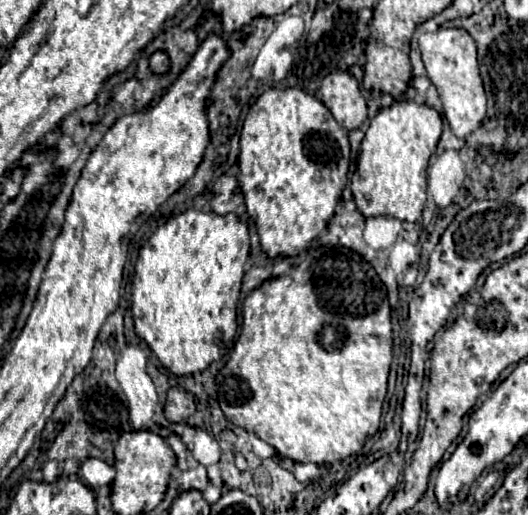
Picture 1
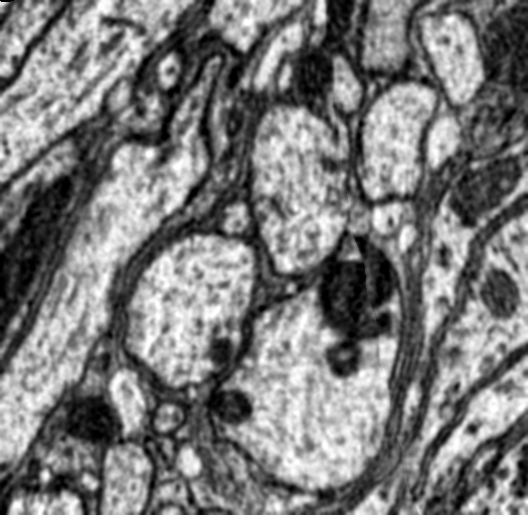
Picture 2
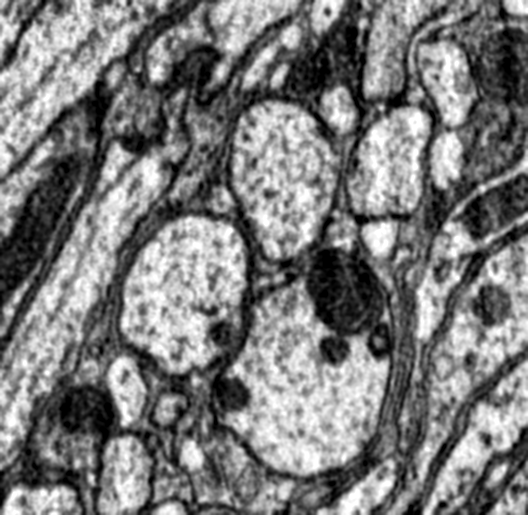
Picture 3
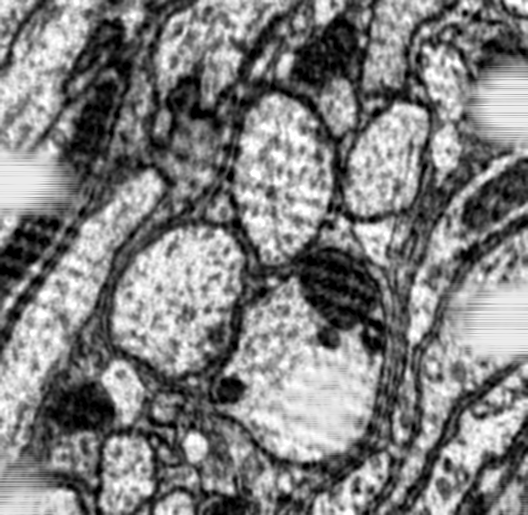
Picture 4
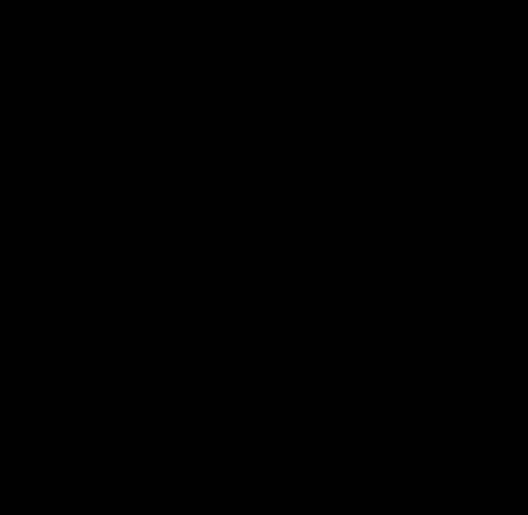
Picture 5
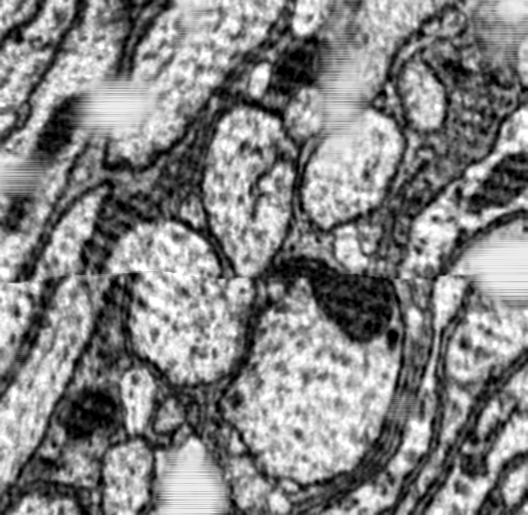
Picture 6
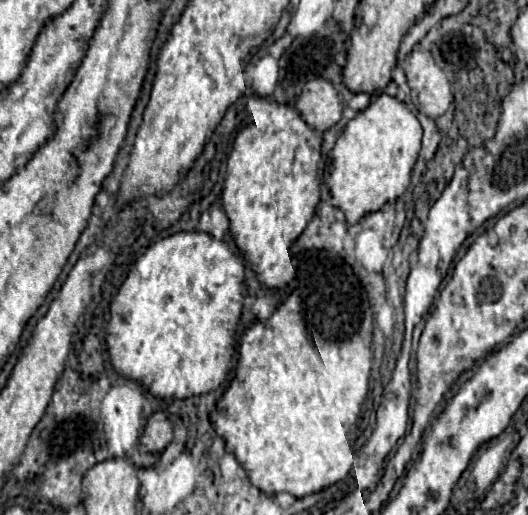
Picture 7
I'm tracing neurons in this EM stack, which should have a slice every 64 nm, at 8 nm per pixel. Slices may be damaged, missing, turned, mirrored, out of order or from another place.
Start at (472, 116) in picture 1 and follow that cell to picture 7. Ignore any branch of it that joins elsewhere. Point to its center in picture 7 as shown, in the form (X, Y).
(431, 92)

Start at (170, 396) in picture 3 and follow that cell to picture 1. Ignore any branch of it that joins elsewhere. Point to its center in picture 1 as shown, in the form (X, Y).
(180, 404)

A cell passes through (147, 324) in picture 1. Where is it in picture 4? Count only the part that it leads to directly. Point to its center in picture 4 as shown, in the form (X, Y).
(171, 312)

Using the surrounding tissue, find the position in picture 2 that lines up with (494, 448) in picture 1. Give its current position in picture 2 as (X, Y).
(492, 429)

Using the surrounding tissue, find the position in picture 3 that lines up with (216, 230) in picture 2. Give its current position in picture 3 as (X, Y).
(206, 209)

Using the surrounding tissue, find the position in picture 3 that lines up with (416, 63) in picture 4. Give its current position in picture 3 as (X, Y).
(413, 67)

